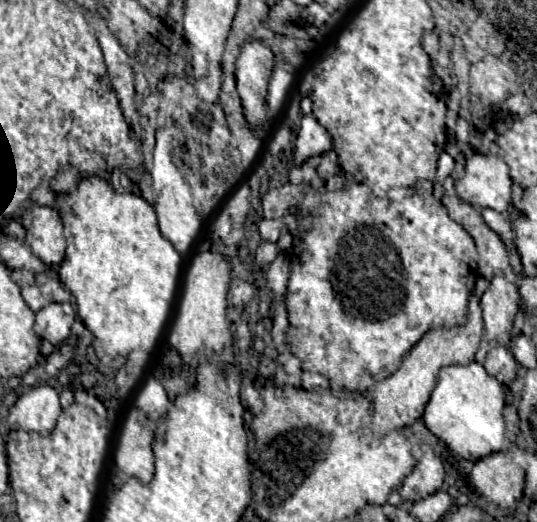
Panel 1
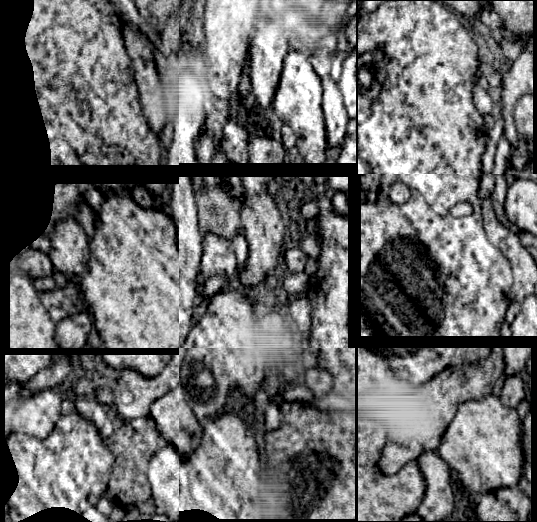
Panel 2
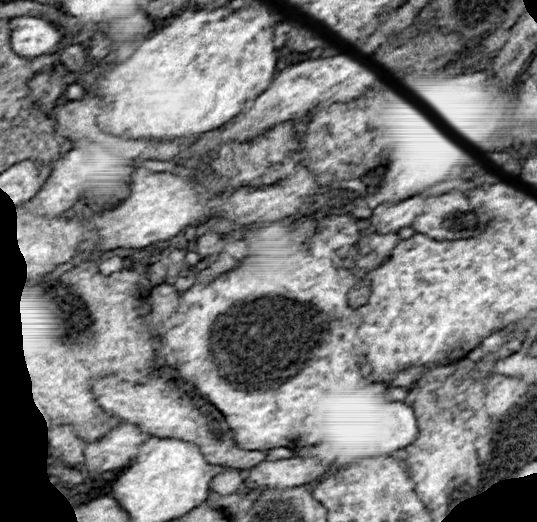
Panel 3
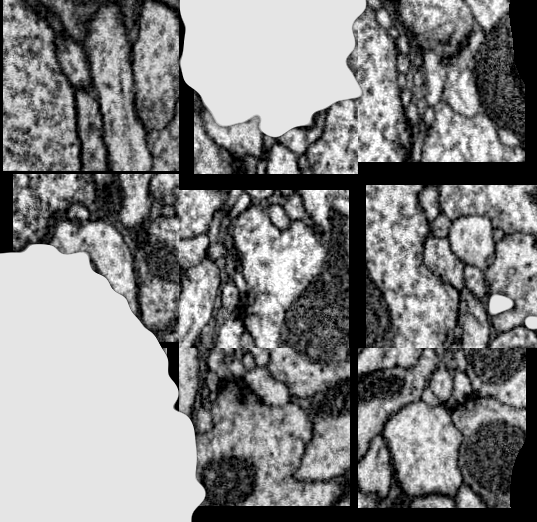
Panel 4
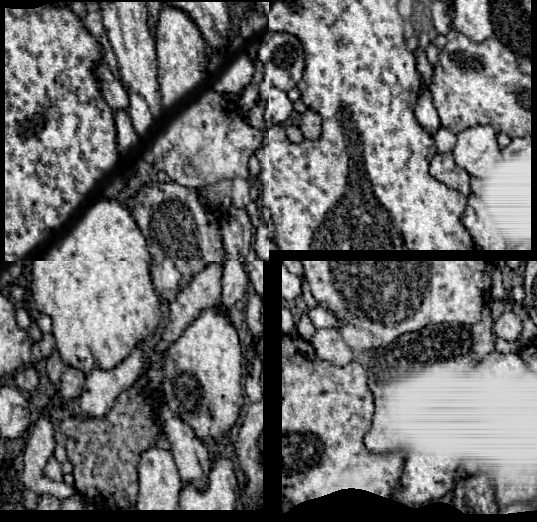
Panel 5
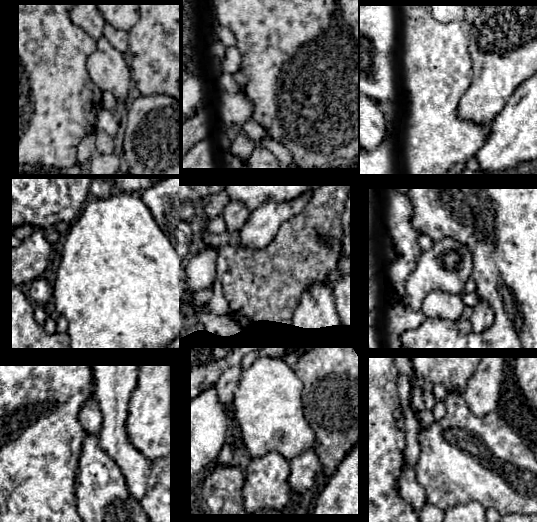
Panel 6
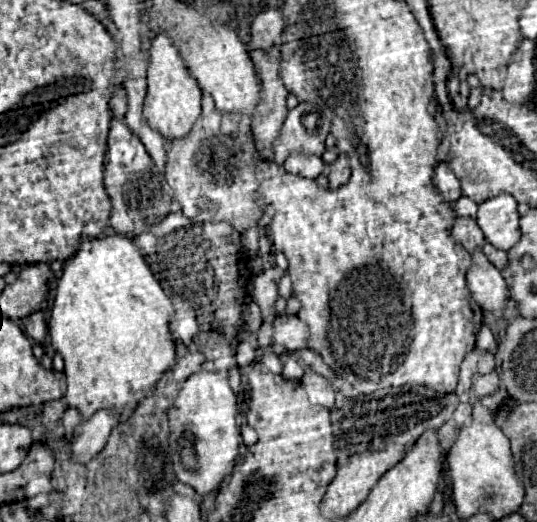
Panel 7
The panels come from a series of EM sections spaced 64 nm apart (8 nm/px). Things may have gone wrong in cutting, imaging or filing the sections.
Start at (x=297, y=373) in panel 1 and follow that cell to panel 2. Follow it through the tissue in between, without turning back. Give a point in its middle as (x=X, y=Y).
(x=318, y=380)

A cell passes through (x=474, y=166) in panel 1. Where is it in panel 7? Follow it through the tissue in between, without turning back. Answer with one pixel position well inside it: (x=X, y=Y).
(x=499, y=219)

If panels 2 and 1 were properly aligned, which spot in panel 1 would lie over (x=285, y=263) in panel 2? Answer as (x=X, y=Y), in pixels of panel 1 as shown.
(x=258, y=233)

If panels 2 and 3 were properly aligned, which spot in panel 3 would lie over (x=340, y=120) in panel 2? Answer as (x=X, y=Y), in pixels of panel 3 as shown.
(x=408, y=217)

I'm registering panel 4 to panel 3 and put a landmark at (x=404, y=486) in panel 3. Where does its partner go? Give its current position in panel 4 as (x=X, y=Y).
(x=527, y=246)

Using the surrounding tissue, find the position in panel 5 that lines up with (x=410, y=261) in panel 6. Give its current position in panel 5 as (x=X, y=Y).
(x=255, y=77)

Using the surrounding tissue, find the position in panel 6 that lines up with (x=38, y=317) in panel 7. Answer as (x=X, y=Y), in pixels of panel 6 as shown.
(x=42, y=279)

